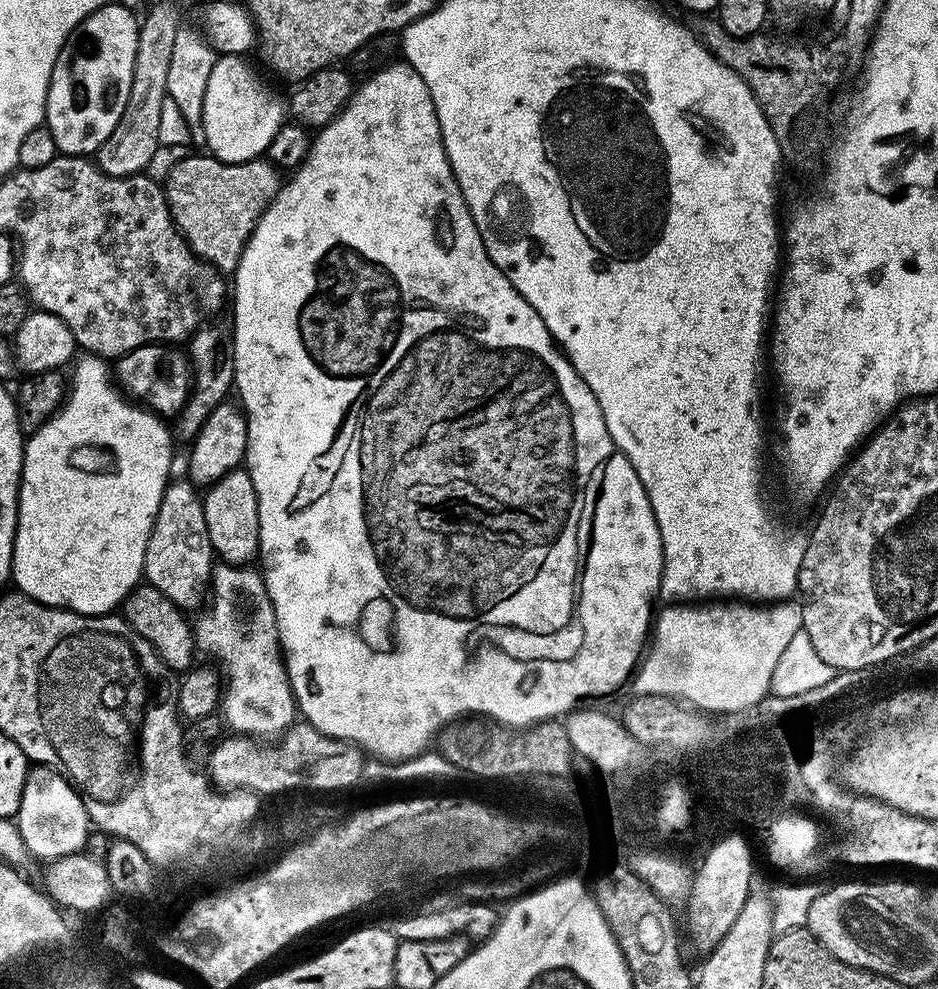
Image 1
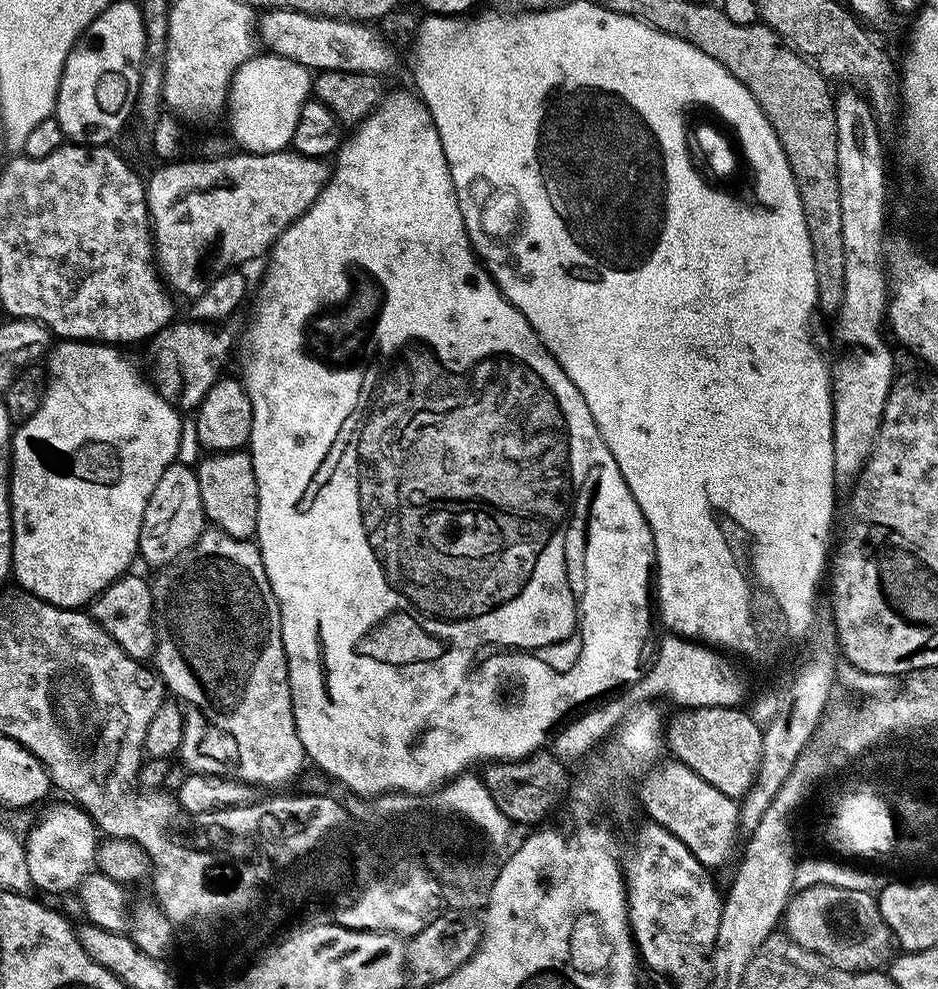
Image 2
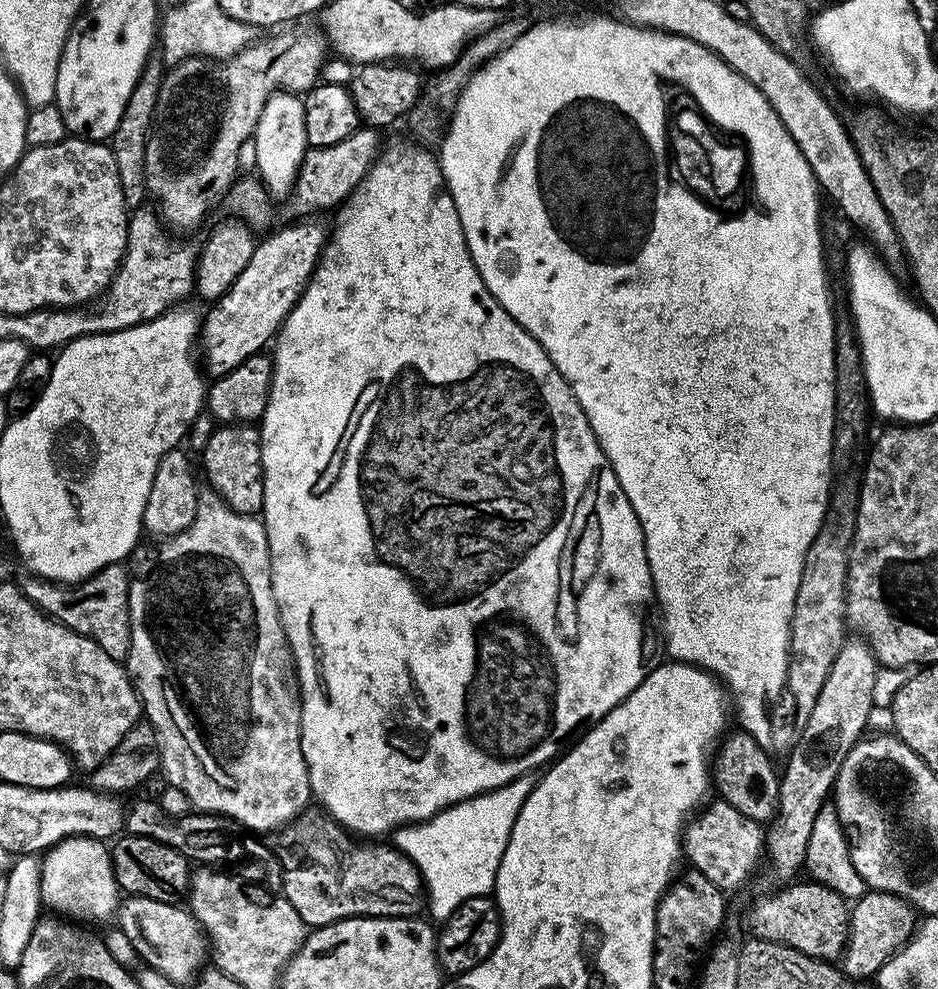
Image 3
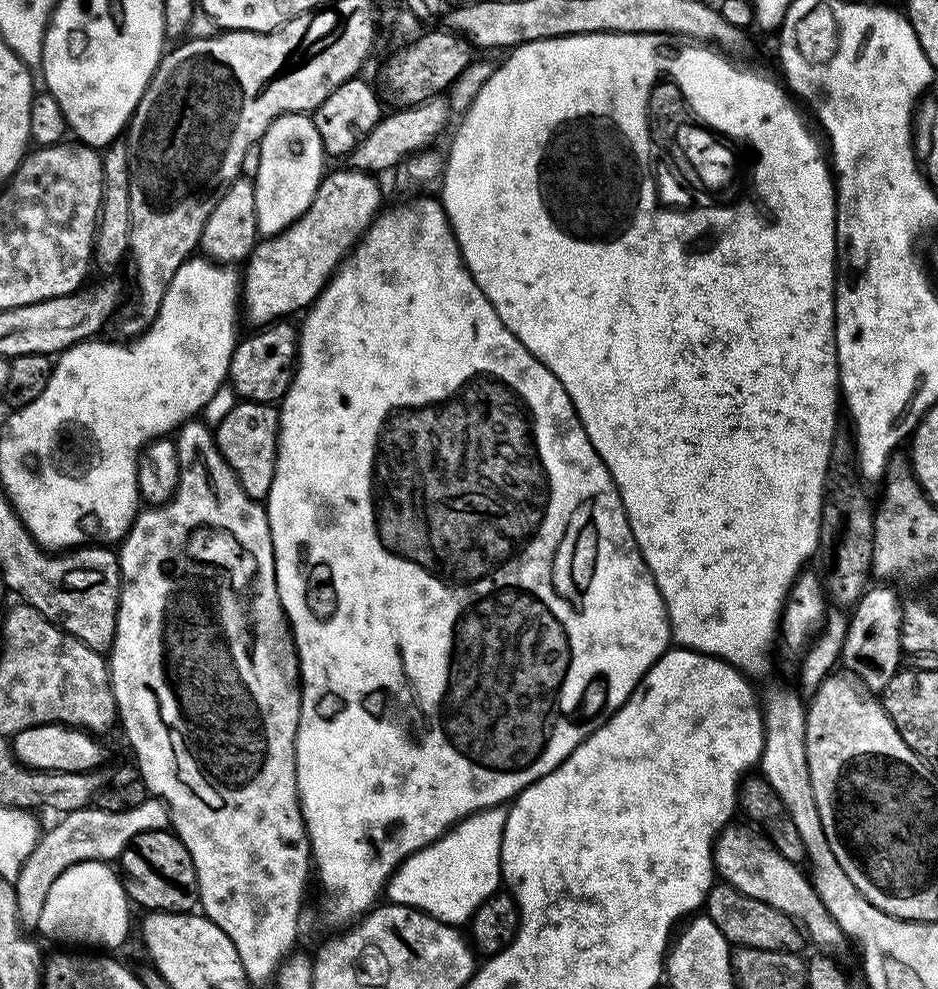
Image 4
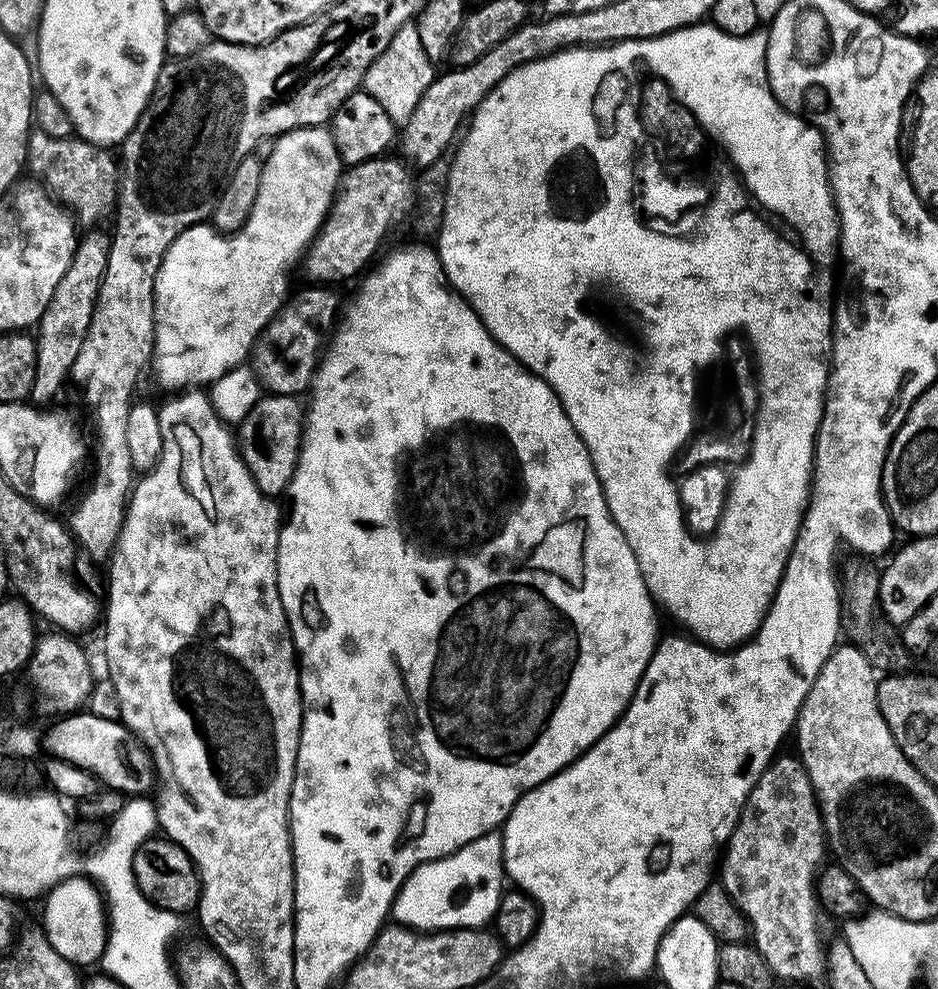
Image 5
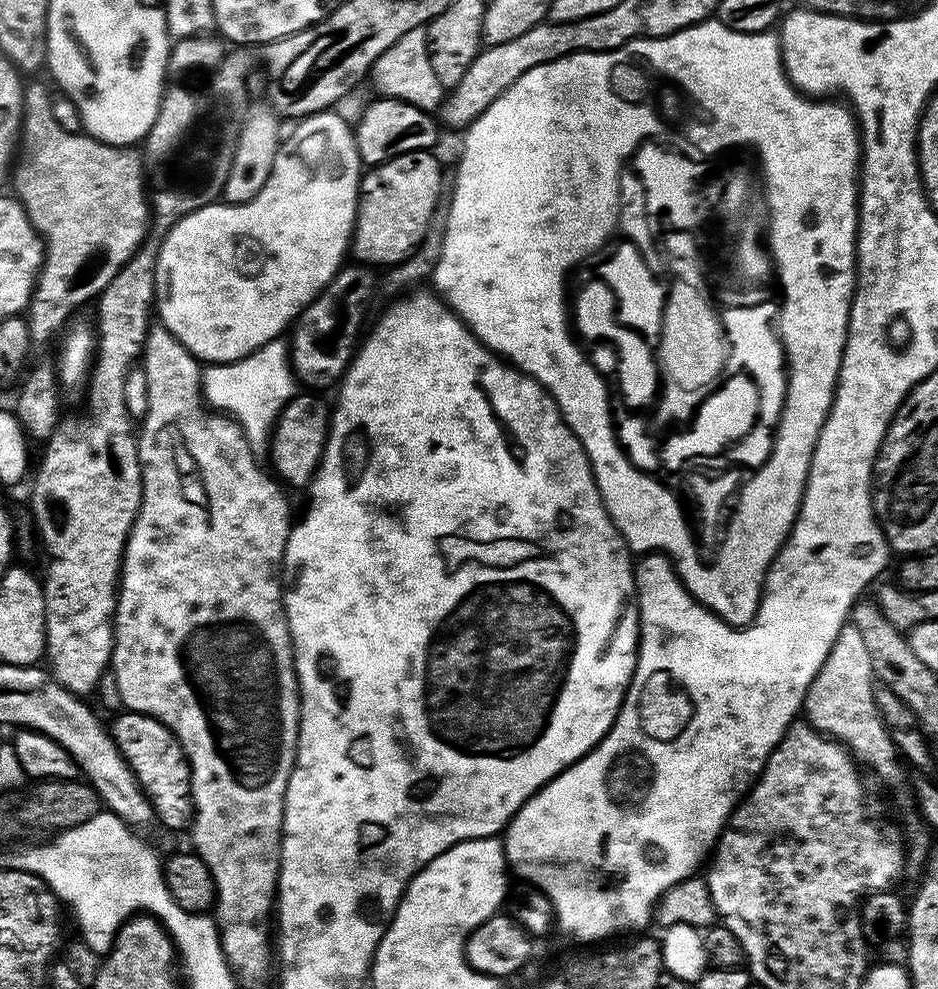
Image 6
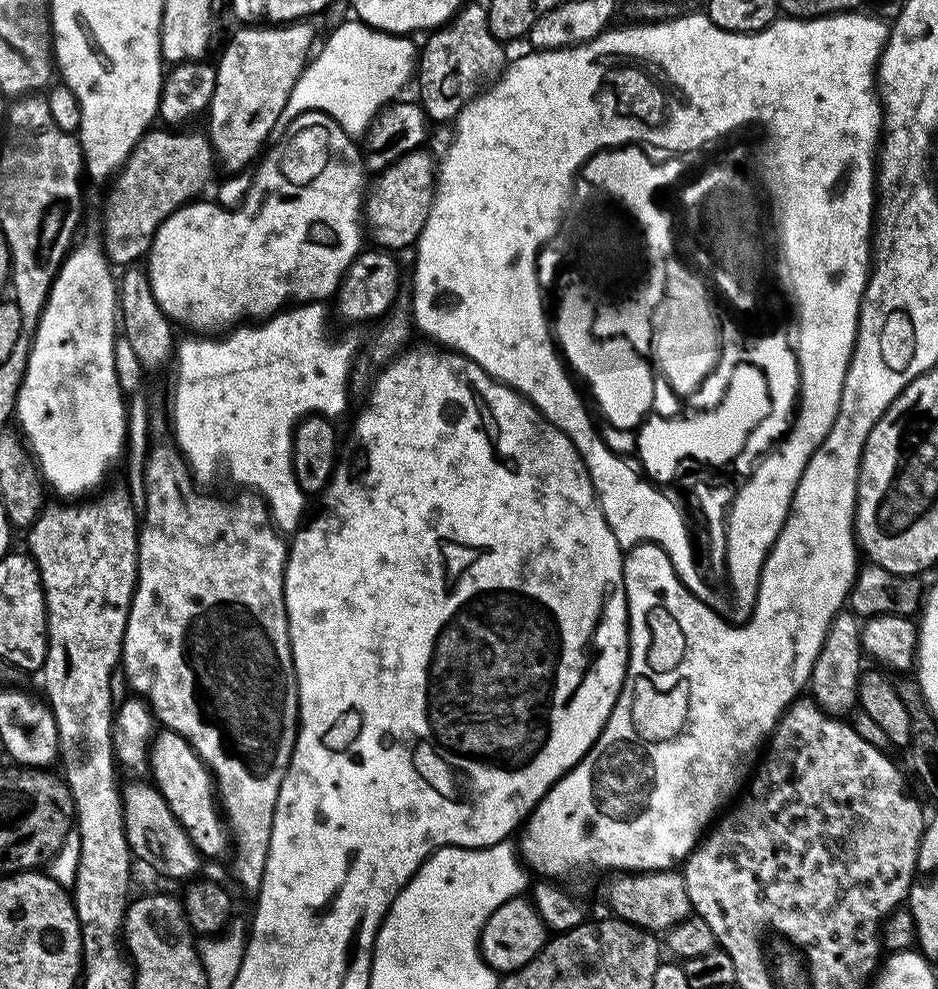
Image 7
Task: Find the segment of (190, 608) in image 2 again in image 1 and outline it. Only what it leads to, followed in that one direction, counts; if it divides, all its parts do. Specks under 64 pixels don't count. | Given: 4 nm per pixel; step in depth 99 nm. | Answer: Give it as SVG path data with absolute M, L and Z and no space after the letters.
M223 562L213 567L210 579L212 605L194 620L194 639L197 649L203 655L205 652L206 655L213 656L224 667L222 695L218 701L218 712L223 717L223 723L229 729L232 727L233 733L241 736L279 738L292 727L297 719L298 709L280 650L280 635L274 606L270 602L270 594L264 585L263 575L254 569L252 566L237 566Z

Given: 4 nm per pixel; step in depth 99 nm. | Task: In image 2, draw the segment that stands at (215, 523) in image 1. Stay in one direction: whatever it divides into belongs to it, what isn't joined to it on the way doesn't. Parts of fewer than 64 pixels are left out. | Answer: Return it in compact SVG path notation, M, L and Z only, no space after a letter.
M251 451L213 452L205 455L194 469L206 520L234 538L252 540L258 522L258 486Z

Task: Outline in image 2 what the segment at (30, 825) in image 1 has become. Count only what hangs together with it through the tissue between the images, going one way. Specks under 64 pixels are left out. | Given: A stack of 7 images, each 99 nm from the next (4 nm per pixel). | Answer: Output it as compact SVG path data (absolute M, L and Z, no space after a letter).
M75 803L56 804L40 816L40 821L26 835L26 862L37 889L57 894L75 893L89 873L96 868L98 835L92 820Z

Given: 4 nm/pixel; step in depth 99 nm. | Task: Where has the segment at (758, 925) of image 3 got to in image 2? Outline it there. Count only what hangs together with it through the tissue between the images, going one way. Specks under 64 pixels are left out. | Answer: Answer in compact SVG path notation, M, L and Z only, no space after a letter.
M814 884L797 891L784 912L783 931L798 946L828 960L847 972L876 970L881 967L884 952L894 948L887 922L879 912L877 897L862 890L846 890L838 885Z

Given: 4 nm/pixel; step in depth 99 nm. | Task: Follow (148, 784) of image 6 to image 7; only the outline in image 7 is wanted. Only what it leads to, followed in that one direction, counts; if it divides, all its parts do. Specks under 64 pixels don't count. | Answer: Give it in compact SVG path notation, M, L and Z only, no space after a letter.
M171 730L157 731L148 750L148 768L152 772L151 783L166 798L171 812L201 855L206 858L225 855L230 838L218 807L215 783L188 740Z

